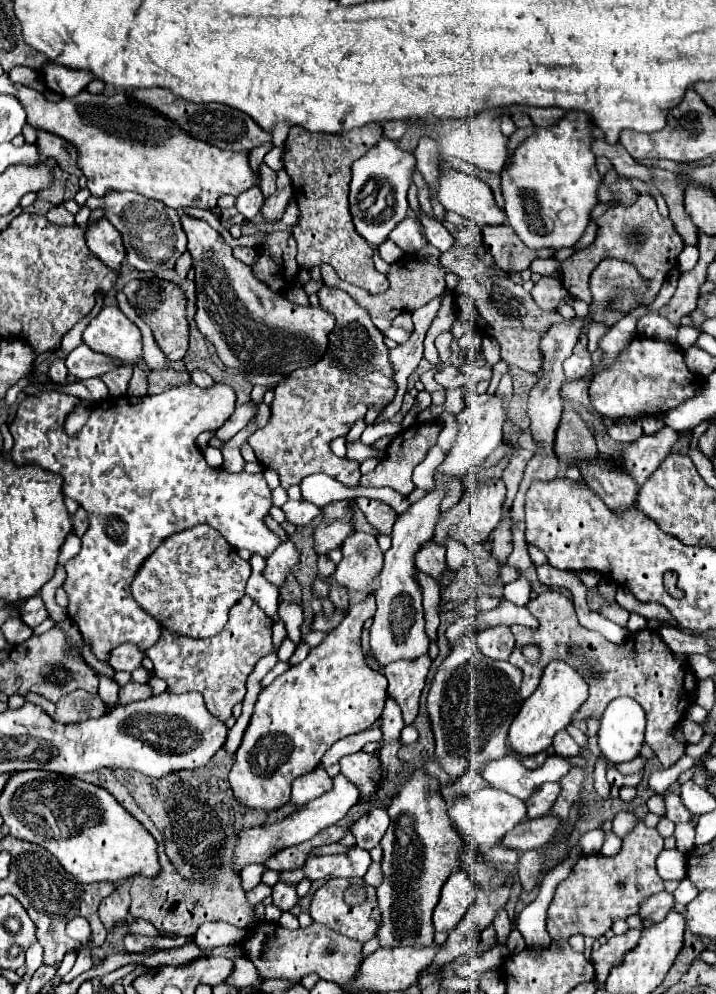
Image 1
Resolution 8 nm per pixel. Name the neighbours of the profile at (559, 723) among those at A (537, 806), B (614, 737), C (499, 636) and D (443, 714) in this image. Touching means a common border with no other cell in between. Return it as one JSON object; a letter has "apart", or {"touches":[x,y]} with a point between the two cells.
{"A":"apart","B":"apart","C":"apart","D":{"touches":[512,722]}}

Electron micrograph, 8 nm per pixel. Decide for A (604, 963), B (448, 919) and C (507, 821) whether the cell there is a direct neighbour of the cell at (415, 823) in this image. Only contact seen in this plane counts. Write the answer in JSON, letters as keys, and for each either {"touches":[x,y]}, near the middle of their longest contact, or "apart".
{"A":"apart","B":{"touches":[439,897]},"C":{"touches":[453,825]}}

